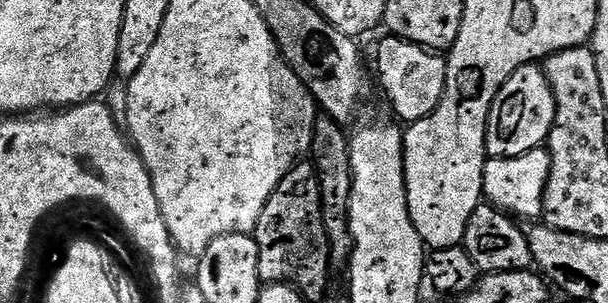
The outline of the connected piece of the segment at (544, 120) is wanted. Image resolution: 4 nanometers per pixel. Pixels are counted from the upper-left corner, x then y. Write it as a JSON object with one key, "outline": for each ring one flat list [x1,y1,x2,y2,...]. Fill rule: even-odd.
{"outline":[[530,63,517,69,517,73,513,73,513,77,501,85,491,106,487,122,488,156,492,159,521,157,521,153,529,153,529,149,544,146,553,129,554,120,555,94,542,66]]}

